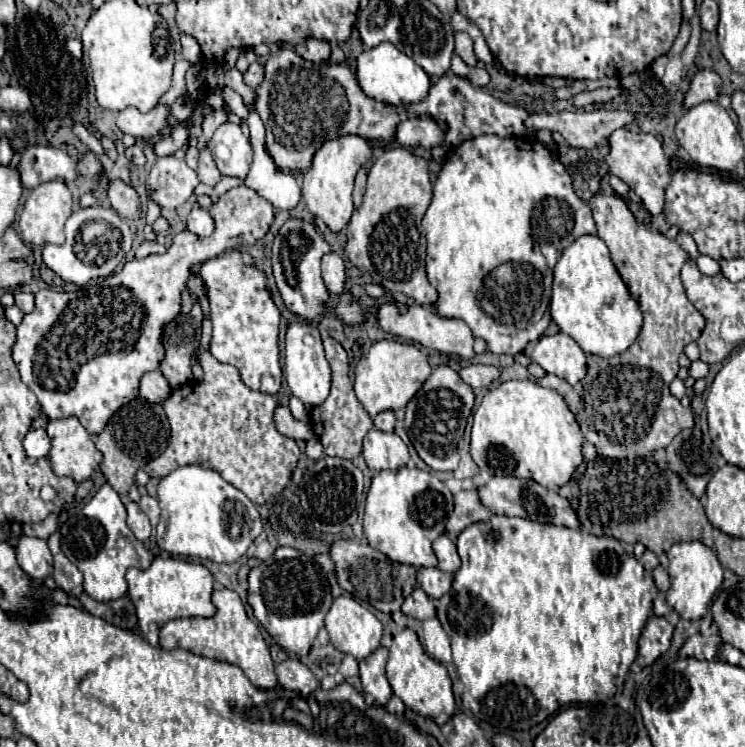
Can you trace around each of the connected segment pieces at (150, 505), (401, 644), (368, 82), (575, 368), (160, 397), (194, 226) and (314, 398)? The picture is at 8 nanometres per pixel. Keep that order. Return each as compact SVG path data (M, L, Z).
M147 494L147 496L141 496L139 506L147 514L147 518L151 520L151 526L157 526L157 522L159 522L159 504L157 504L157 500Z
M409 628L399 632L393 640L389 662L387 662L387 680L393 688L393 694L403 700L403 704L415 710L423 718L431 718L435 724L443 726L455 712L455 698L451 692L451 678L447 668L437 660L429 658L423 646L417 640L417 634Z
M381 42L379 46L361 52L357 58L357 80L361 90L377 100L387 104L417 104L423 102L431 88L429 74L417 66L409 56L405 56L401 50L397 50L391 42Z
M557 332L553 336L543 336L537 342L531 360L537 362L545 372L559 376L573 386L579 380L583 380L587 372L585 352L569 334L563 332Z
M159 370L143 374L139 380L139 396L145 398L147 402L163 402L171 394L171 388L165 380L165 376Z
M195 206L187 216L187 230L195 232L197 236L211 236L215 230L215 222L207 210Z
M309 322L291 324L287 330L287 338L285 338L285 354L287 354L285 356L285 378L289 382L293 396L303 402L305 410L311 410L311 408L323 404L325 398L329 396L331 368L329 368L329 362L325 360L325 352L323 352L323 344L321 344L317 326L309 324Z

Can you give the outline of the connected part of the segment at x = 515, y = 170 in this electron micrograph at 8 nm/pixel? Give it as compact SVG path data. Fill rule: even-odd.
M479 136L479 138L467 140L461 146L457 146L449 154L447 162L443 164L443 168L441 168L441 172L437 176L437 182L433 186L431 204L429 204L427 214L423 218L423 230L425 230L425 236L427 236L427 276L429 276L429 282L439 292L437 314L441 318L455 318L455 320L467 322L467 326L471 326L471 332L475 334L475 338L483 338L487 342L487 350L489 352L493 352L493 354L517 354L529 342L539 340L541 334L545 332L545 328L549 326L549 322L543 322L543 318L549 312L549 300L551 300L551 270L549 268L555 266L555 262L561 256L561 252L569 244L573 244L579 236L593 234L595 232L595 222L593 222L593 216L591 216L591 210L589 210L587 202L583 202L581 198L577 198L577 194L573 190L573 184L571 184L571 176L567 174L565 166L551 154L551 150L545 144L537 142L535 138ZM483 314L487 314L491 318L491 322L483 322Z

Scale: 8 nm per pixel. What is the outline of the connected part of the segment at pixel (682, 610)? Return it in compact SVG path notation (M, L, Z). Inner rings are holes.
M683 542L683 544L673 544L671 550L667 552L669 556L669 578L671 578L671 588L667 592L667 602L669 606L683 618L683 620L701 620L703 614L707 612L709 602L713 600L715 592L719 590L723 582L723 568L715 556L715 552L705 546L703 542Z

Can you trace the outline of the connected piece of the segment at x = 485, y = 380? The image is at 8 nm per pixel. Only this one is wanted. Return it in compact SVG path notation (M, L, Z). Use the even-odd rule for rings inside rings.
M471 364L471 366L461 368L459 376L461 376L463 382L467 382L473 390L481 390L481 388L487 388L487 386L499 376L499 370L497 370L495 366Z

